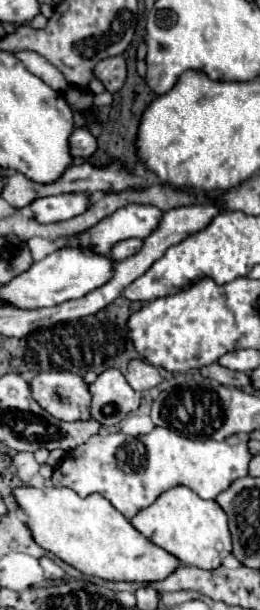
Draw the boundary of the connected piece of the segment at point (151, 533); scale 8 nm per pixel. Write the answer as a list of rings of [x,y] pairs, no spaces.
[[[183,485],[165,491],[153,505],[141,509],[131,519],[131,523],[149,541],[169,551],[185,565],[217,569],[231,553],[231,533],[227,527],[225,511],[215,501],[205,501],[195,491]]]

